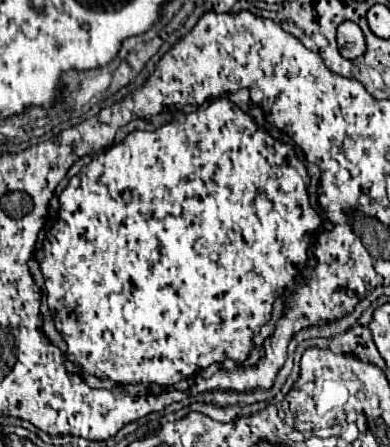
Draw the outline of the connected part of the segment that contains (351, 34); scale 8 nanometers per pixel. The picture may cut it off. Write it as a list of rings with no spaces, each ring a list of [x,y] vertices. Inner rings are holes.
[[[345,21],[339,25],[337,29],[337,43],[339,43],[339,51],[345,59],[359,59],[365,55],[367,51],[367,43],[365,43],[365,35],[361,31],[361,27],[357,23]]]

